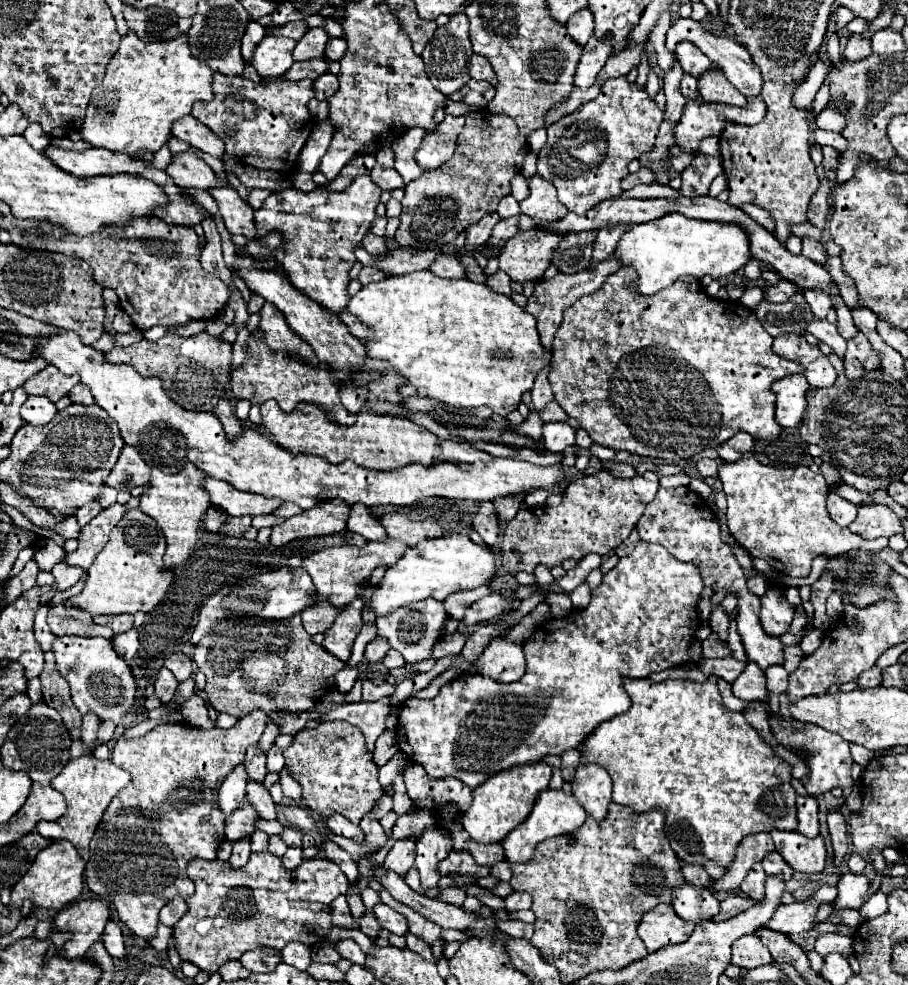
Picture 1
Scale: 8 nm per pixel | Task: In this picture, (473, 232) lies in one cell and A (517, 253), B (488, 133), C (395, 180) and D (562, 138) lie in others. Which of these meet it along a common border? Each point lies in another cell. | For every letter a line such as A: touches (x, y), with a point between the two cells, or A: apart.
A: apart
B: touches (480, 219)
C: apart
D: apart

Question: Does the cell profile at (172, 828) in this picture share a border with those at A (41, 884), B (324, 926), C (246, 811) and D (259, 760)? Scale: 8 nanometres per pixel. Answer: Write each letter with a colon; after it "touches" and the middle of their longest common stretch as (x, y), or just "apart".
A: touches (84, 870)
B: touches (189, 876)
C: touches (224, 828)
D: touches (246, 749)

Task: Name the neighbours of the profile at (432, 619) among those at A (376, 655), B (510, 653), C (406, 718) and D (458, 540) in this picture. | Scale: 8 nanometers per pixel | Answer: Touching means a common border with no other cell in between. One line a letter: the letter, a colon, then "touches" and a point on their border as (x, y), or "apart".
A: touches (385, 641)
B: apart
C: apart
D: touches (411, 603)

